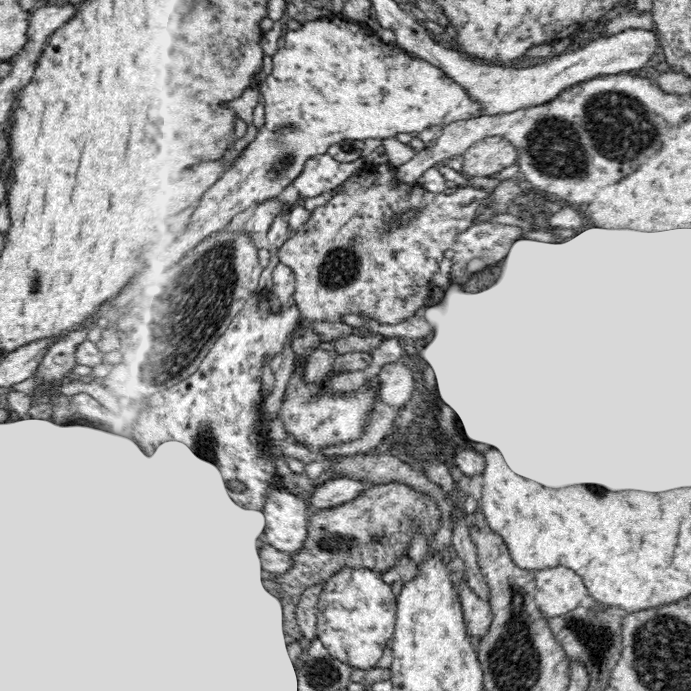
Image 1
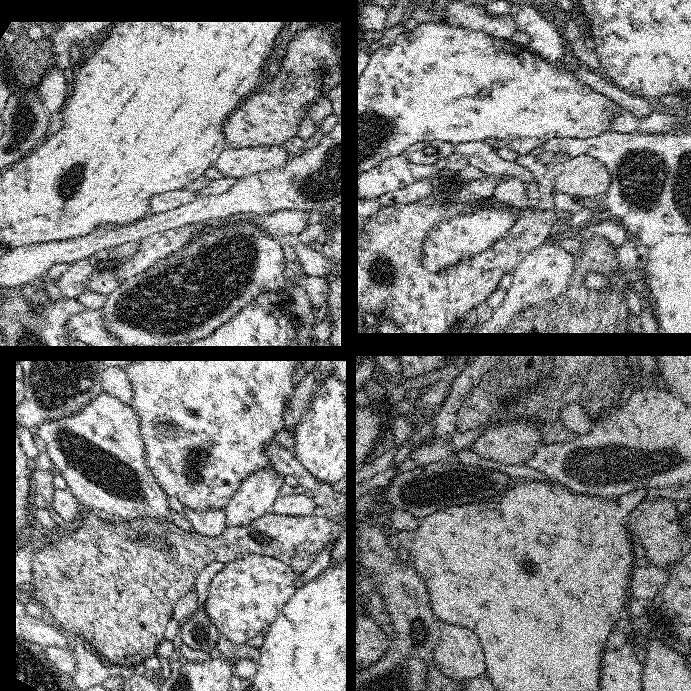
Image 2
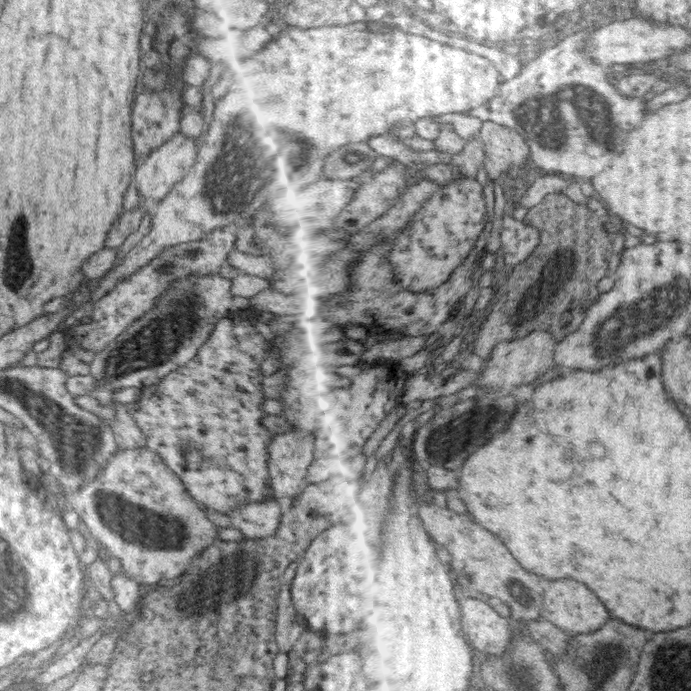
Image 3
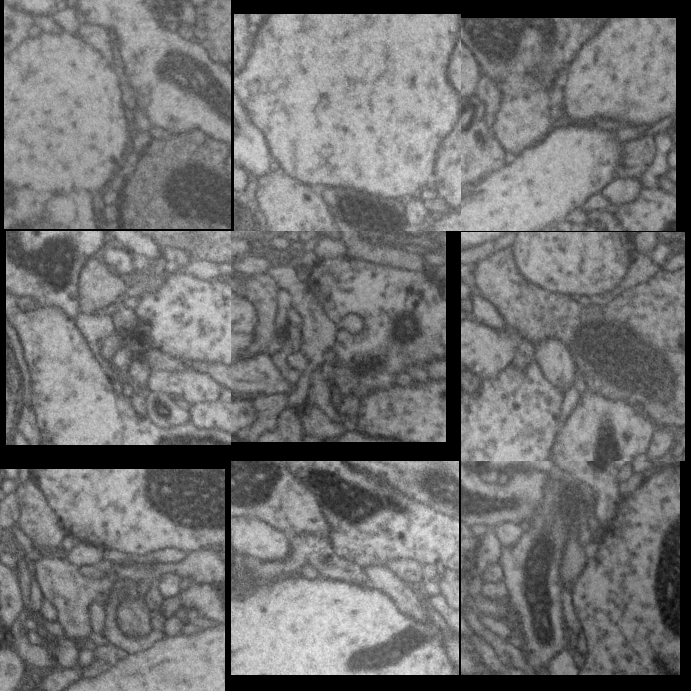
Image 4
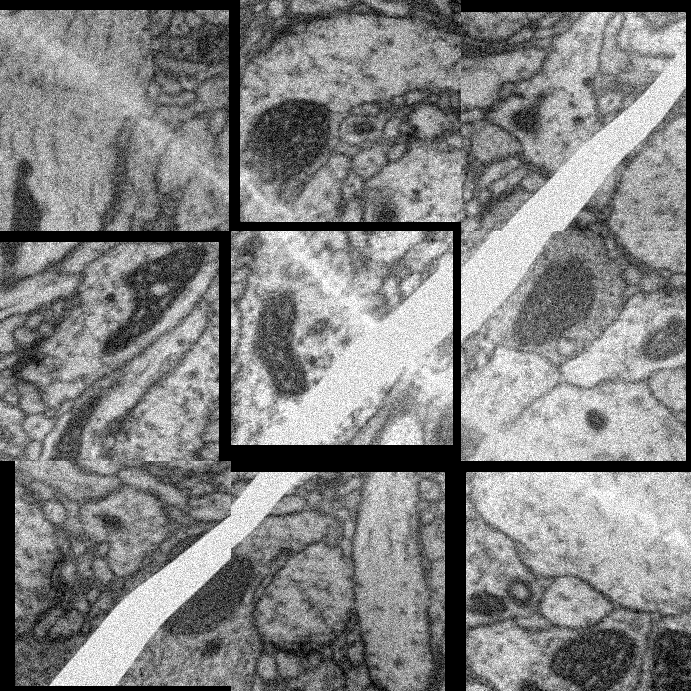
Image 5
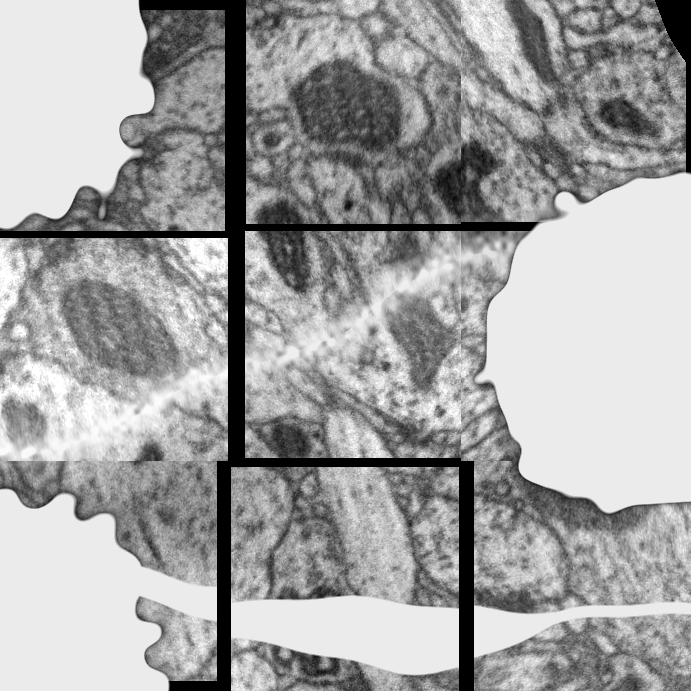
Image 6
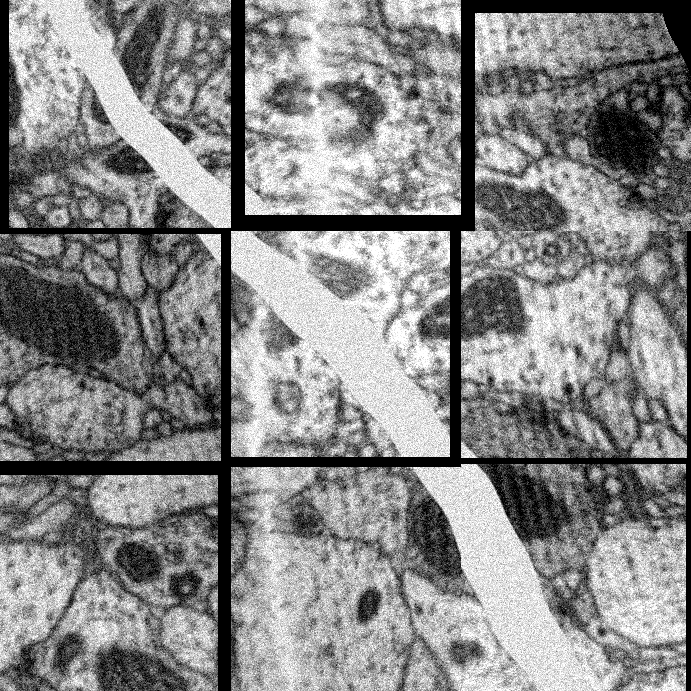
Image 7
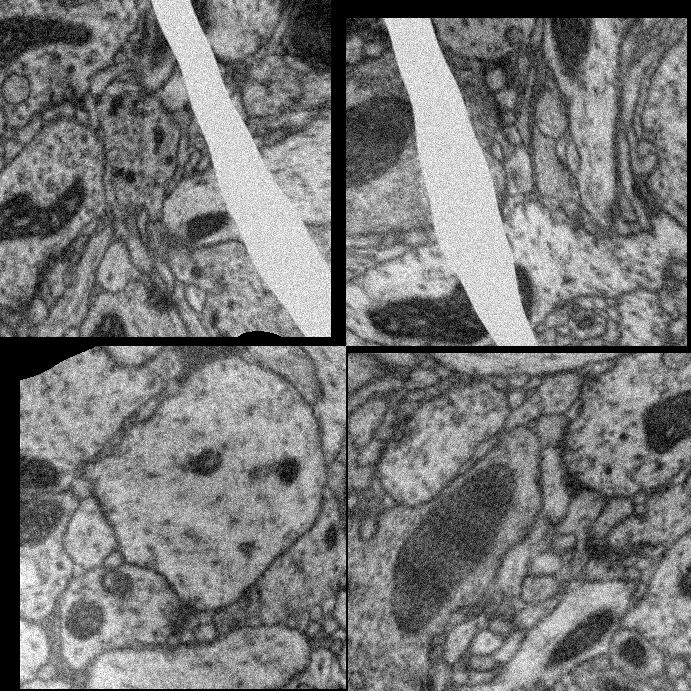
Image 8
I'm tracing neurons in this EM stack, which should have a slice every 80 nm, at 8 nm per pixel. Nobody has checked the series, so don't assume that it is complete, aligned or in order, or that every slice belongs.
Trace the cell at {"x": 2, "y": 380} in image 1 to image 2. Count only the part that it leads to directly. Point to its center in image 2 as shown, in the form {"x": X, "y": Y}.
{"x": 432, "y": 86}

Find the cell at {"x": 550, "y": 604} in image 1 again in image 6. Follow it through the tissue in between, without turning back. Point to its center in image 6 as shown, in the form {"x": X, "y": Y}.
{"x": 250, "y": 676}

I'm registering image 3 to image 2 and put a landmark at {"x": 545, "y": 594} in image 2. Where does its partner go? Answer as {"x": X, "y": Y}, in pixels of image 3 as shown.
{"x": 632, "y": 515}

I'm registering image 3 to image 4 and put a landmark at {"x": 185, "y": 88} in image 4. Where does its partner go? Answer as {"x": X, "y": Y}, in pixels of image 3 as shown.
{"x": 653, "y": 293}

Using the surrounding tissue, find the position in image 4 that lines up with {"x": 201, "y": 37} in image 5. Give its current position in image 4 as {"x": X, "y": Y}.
{"x": 109, "y": 605}

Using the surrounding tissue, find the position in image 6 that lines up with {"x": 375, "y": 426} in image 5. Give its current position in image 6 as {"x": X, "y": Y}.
{"x": 374, "y": 425}

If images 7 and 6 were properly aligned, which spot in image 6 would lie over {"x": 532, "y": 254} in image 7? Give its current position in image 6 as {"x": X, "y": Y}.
{"x": 285, "y": 154}

